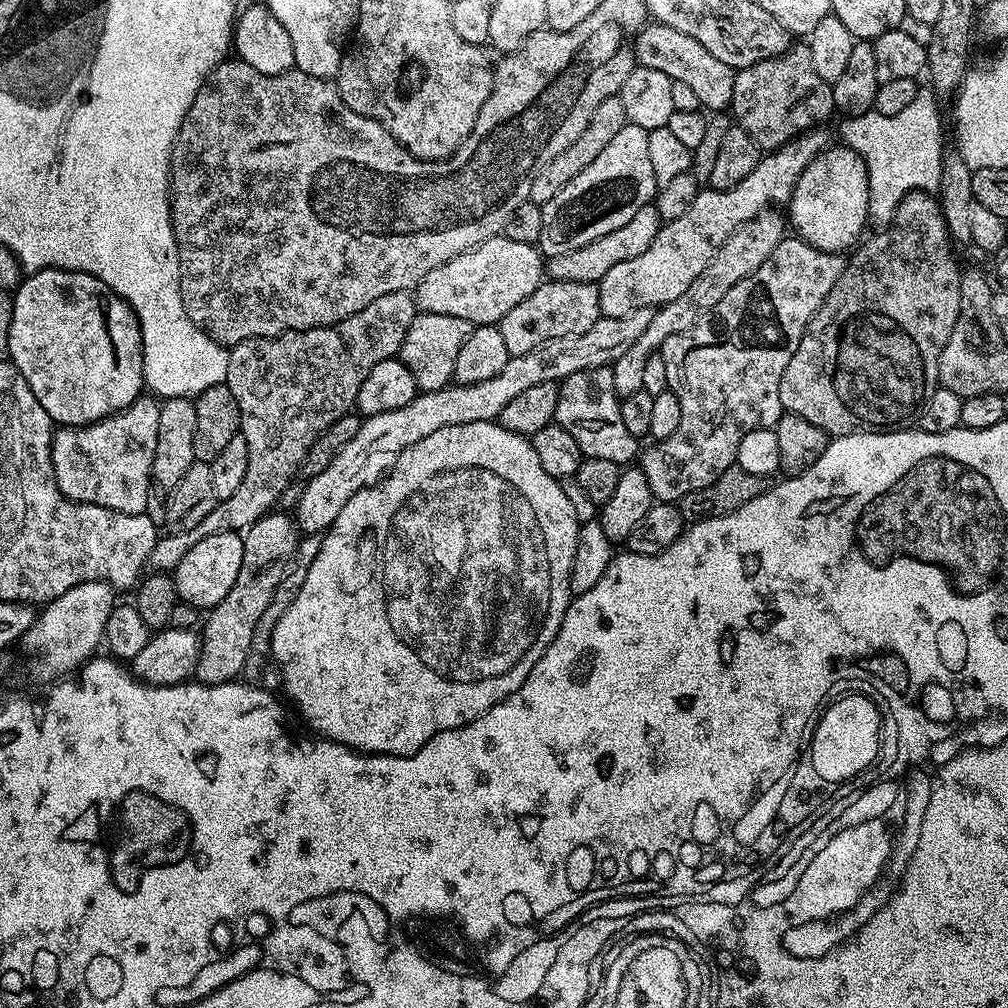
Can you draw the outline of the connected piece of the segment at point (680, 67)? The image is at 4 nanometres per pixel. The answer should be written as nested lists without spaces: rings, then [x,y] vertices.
[[[648,22],[636,34],[635,49],[639,67],[662,70],[662,74],[671,80],[693,88],[701,109],[724,110],[731,105],[736,72],[726,66],[726,62],[718,62],[718,58],[714,58],[714,54],[710,54],[702,42],[694,42],[690,34],[682,34],[665,24]]]

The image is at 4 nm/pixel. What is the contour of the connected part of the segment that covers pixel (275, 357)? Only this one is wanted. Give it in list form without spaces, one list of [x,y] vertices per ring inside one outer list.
[[[411,291],[382,294],[382,298],[374,298],[366,310],[358,310],[358,314],[347,316],[342,322],[328,328],[284,332],[280,336],[255,336],[241,344],[231,345],[224,365],[224,383],[230,394],[234,394],[234,402],[238,402],[239,435],[246,438],[246,450],[250,450],[246,474],[238,490],[234,490],[230,498],[216,503],[210,514],[206,514],[193,529],[176,530],[173,536],[161,535],[157,538],[154,550],[150,550],[147,567],[152,572],[175,573],[178,562],[182,562],[186,553],[202,542],[202,538],[219,532],[243,533],[251,524],[273,511],[279,505],[282,490],[289,488],[301,475],[304,459],[308,457],[314,442],[330,425],[338,422],[338,418],[353,411],[358,390],[362,382],[366,382],[366,374],[370,374],[378,362],[399,357],[406,330],[410,330],[410,322],[414,322],[417,311],[416,298]]]

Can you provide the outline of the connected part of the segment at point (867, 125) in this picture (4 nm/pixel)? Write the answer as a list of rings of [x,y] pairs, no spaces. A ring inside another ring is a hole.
[[[920,86],[910,106],[905,106],[898,114],[871,110],[844,120],[843,143],[859,153],[869,174],[868,219],[873,225],[891,224],[904,197],[914,192],[932,194],[939,189],[946,155],[939,102],[935,88]]]

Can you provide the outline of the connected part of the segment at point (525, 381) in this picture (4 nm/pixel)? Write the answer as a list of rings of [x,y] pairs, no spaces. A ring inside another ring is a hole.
[[[636,311],[626,318],[601,317],[598,322],[586,330],[586,334],[574,334],[566,338],[550,338],[542,346],[534,346],[521,356],[509,356],[506,366],[494,378],[477,384],[453,383],[437,392],[420,392],[402,410],[386,414],[374,414],[361,423],[358,434],[342,446],[342,450],[322,470],[322,474],[311,477],[304,484],[304,493],[298,505],[298,528],[304,534],[323,534],[332,527],[334,518],[342,514],[342,506],[354,498],[364,488],[383,480],[396,464],[396,459],[414,442],[442,430],[442,426],[458,426],[466,422],[479,420],[495,421],[502,414],[502,409],[518,394],[538,386],[538,382],[559,382],[570,374],[589,372],[590,369],[603,368],[626,354],[646,326],[650,314]]]

